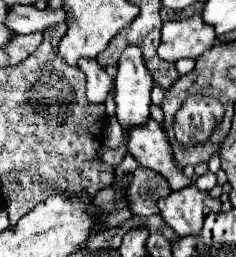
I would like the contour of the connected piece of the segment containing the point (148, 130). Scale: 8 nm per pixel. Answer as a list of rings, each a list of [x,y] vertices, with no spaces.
[[[153,119],[127,133],[127,151],[137,159],[139,165],[159,171],[169,181],[171,191],[185,189],[193,183],[189,177],[185,177],[183,169],[177,167],[165,131]]]

